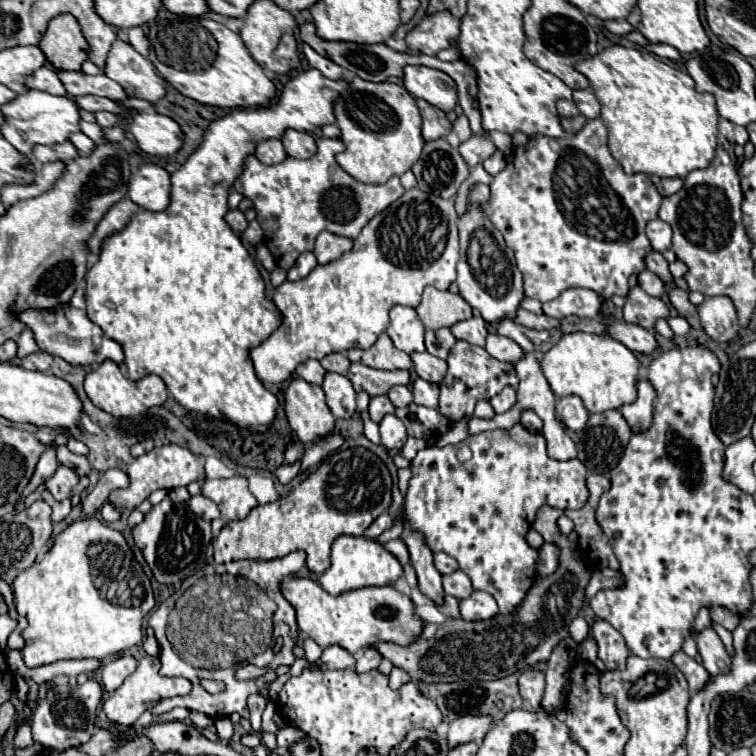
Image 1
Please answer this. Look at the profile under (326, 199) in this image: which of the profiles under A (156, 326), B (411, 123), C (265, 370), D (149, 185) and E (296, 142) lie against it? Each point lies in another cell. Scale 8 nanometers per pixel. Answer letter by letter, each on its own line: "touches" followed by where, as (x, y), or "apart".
A: touches (242, 169)
B: touches (352, 175)
C: touches (378, 213)
D: apart
E: touches (309, 157)

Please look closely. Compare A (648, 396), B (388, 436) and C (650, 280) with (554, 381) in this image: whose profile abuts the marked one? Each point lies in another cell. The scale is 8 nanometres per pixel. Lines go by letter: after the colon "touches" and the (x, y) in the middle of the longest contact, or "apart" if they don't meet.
A: touches (636, 396)
B: apart
C: apart

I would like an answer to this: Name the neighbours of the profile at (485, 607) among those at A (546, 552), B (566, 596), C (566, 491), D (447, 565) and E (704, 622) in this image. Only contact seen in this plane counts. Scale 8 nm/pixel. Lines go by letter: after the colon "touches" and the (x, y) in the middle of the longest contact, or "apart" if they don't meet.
A: apart
B: touches (479, 620)
C: touches (490, 595)
D: apart
E: apart

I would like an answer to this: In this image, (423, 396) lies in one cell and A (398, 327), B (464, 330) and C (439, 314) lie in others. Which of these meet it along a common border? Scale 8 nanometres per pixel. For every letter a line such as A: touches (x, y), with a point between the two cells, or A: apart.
A: apart
B: apart
C: apart

